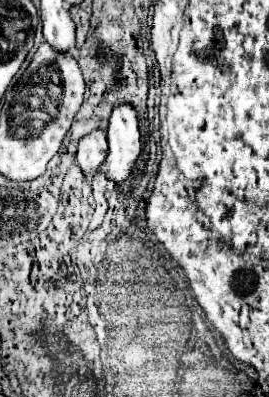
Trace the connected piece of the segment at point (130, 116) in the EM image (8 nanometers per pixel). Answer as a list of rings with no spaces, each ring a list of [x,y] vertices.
[[[121,104],[113,110],[109,128],[107,128],[109,152],[105,158],[107,180],[115,186],[125,182],[135,166],[135,160],[141,152],[141,134],[137,124],[137,114],[129,104]]]

